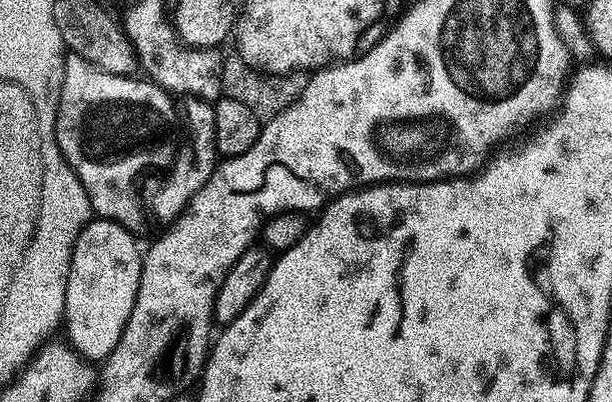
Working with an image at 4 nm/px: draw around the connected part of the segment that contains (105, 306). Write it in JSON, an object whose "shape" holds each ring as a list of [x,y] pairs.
{"shape":[[[91,219],[90,223],[80,230],[74,243],[70,259],[70,273],[66,287],[66,314],[64,317],[65,339],[71,348],[87,362],[105,361],[108,354],[120,342],[120,334],[128,322],[128,314],[132,314],[132,306],[136,302],[136,290],[140,286],[140,270],[142,269],[143,249],[138,249],[135,233],[111,220]]]}

